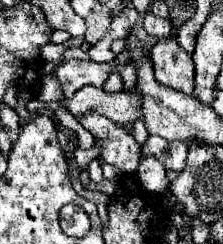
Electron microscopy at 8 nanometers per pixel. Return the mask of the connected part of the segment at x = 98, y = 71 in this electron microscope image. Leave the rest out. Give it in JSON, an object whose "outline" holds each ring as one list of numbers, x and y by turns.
{"outline":[[63,60,53,68,53,74,61,86,63,98,59,104,67,98,71,98,77,88,83,88,87,84,98,88,103,87,103,82,107,80,107,74,111,70,111,64,97,64,93,60,83,62,83,60]]}

